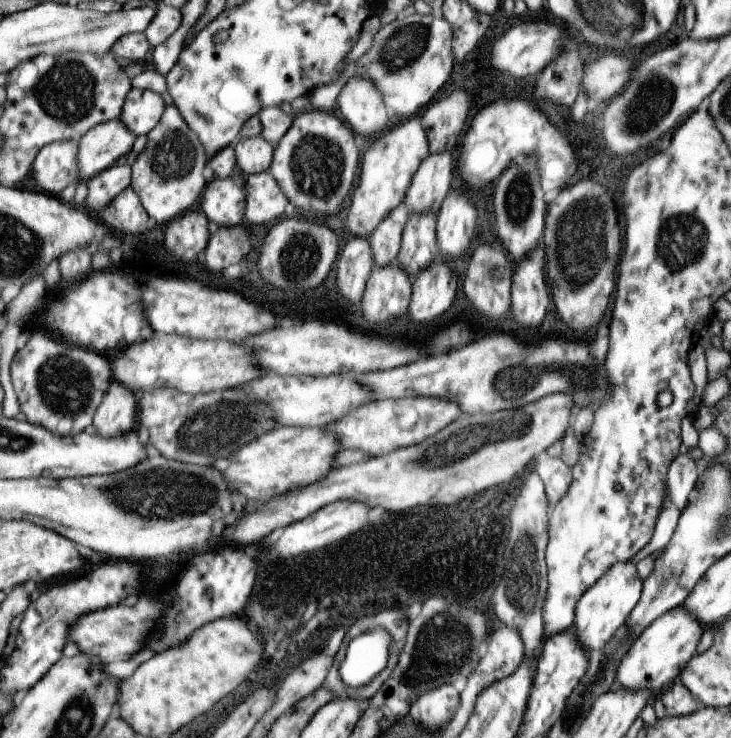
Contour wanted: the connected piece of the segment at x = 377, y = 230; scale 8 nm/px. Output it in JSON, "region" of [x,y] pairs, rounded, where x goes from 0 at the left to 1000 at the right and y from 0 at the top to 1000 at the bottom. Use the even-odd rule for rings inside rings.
{"region":[[[549,274],[510,310],[503,327],[513,363],[540,355],[557,294],[558,285]]]}

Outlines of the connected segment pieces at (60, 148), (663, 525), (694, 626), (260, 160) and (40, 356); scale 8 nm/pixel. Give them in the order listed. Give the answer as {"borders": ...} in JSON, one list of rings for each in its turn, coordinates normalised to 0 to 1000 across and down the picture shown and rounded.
{"borders":[[[[107,188],[75,191],[51,205],[40,234],[59,260],[79,267],[89,252],[107,247],[107,192]]],[[[922,684],[903,690],[896,710],[893,711],[893,724],[891,724],[888,734],[863,753],[862,760],[865,760],[867,766],[870,766],[877,756],[889,752],[895,745],[906,744],[912,738],[929,698],[930,692]]],[[[932,820],[922,821],[889,843],[862,873],[845,900],[840,924],[834,932],[852,931],[871,935],[886,932],[899,936],[904,930],[923,921],[938,897],[948,889],[963,850]]],[[[354,182],[323,191],[317,203],[323,224],[339,238],[367,230],[375,199]]],[[[48,450],[42,458],[29,461],[14,491],[14,514],[34,569],[83,592],[108,588],[114,580],[126,575],[127,562],[155,515],[148,481],[97,467],[62,450]]]]}

